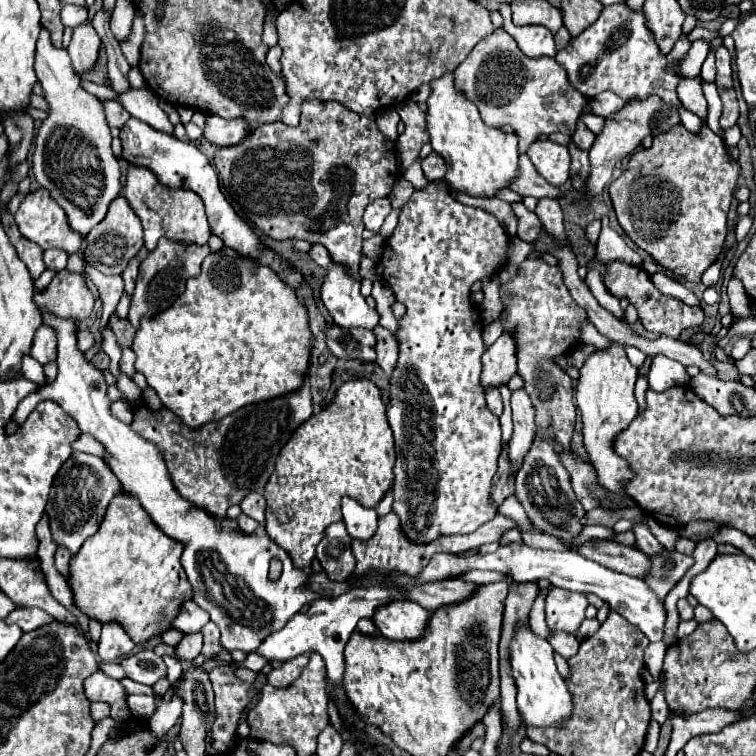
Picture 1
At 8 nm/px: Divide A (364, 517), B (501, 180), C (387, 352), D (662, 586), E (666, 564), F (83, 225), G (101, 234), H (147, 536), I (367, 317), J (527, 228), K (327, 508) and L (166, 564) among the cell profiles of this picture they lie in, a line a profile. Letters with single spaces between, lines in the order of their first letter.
A
B
C
D E
F
G
H L
I
J
K

